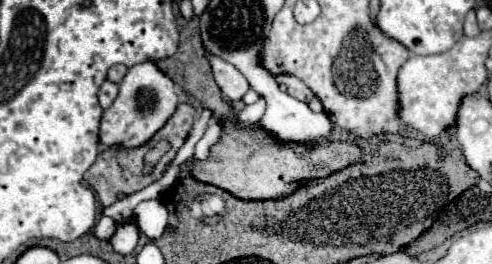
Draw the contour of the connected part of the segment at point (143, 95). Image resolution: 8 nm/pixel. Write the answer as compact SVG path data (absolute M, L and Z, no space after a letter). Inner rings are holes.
M146 61L128 69L120 83L120 93L110 109L104 111L100 123L100 143L112 147L122 143L124 147L140 147L152 139L152 135L168 121L178 107L178 87L166 77L154 61Z

